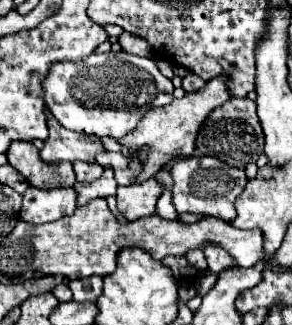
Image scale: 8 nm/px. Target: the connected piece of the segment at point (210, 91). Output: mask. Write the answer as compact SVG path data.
M216 76L212 80L206 82L204 88L196 90L196 92L186 92L184 98L180 100L172 100L168 106L162 108L152 108L148 110L148 114L138 122L138 126L126 134L124 138L120 138L120 142L130 150L136 152L138 148L142 148L144 144L150 146L148 152L148 160L144 162L144 170L138 176L136 182L144 182L148 178L152 178L158 170L162 170L168 160L172 158L184 158L184 156L192 156L194 154L194 142L198 136L198 130L202 126L202 122L212 114L214 108L218 108L220 104L224 104L226 100L230 100L230 90L228 90L228 78L226 76Z

